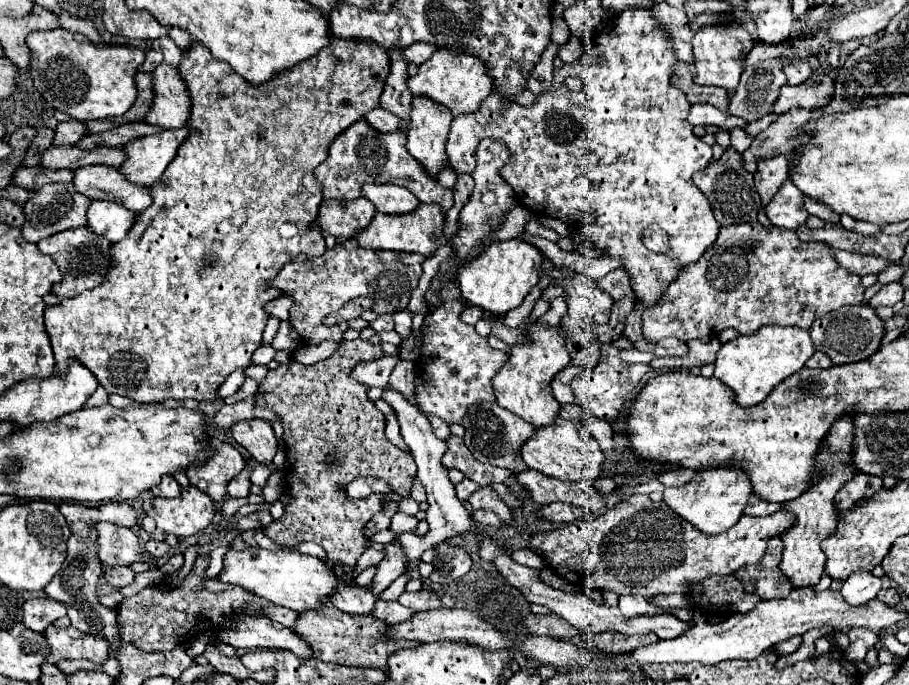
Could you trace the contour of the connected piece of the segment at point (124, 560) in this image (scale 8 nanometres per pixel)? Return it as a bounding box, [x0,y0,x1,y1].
[95,523,143,565]

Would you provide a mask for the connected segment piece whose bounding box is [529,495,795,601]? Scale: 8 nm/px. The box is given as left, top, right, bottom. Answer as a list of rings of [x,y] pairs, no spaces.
[[[633,495],[593,521],[577,521],[549,533],[537,533],[529,547],[547,557],[547,565],[553,570],[559,568],[559,576],[572,584],[579,585],[584,576],[591,583],[589,587],[599,591],[637,593],[649,601],[657,593],[687,593],[691,585],[709,575],[727,575],[739,567],[755,565],[765,553],[767,541],[793,525],[795,517],[781,507],[769,517],[743,515],[725,533],[703,535],[663,501],[655,503],[647,495]]]

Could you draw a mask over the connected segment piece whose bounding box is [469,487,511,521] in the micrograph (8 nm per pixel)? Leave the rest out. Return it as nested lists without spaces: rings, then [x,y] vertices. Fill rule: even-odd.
[[[479,487],[479,491],[475,491],[469,497],[469,503],[473,509],[489,509],[497,513],[501,521],[511,519],[511,509],[507,507],[507,503],[503,503],[503,499],[497,495],[493,487]]]

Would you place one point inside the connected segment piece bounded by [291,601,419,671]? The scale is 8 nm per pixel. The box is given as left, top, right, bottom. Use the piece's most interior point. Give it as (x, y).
(358, 640)

